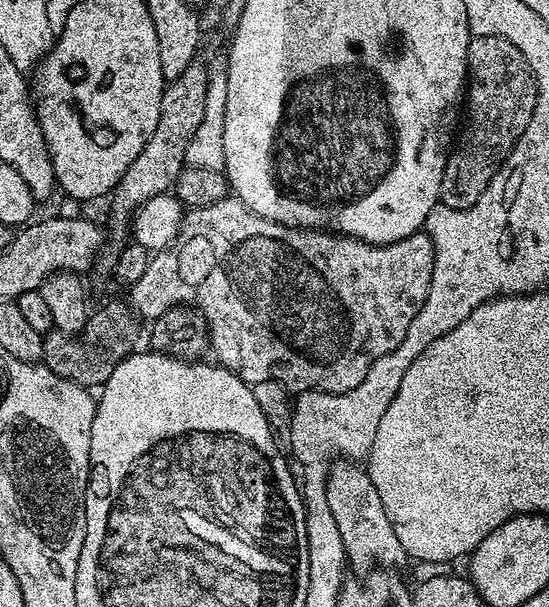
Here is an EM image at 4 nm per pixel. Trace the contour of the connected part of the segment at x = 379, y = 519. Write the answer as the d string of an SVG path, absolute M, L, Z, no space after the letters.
M354 461L341 462L340 475L336 469L329 470L324 481L326 489L326 505L334 512L334 525L338 525L338 533L342 537L344 558L347 566L356 571L371 573L377 569L396 569L406 556L402 549L402 541L394 533L394 525L390 525L390 517L386 517L386 509L382 509L382 497L378 497L378 489L374 489L374 481L370 481L367 470Z

